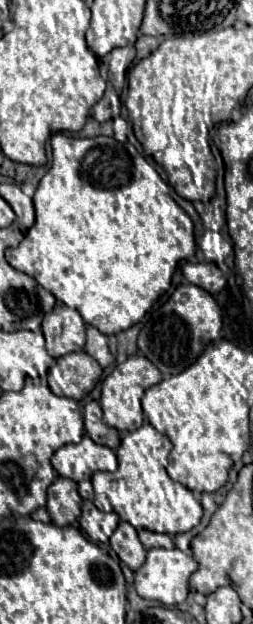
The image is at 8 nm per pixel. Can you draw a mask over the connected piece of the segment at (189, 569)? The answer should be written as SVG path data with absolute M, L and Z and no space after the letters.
M150 549L146 555L146 563L134 573L134 587L140 597L158 601L162 605L178 605L188 597L188 579L198 569L198 563L182 553L180 549Z

